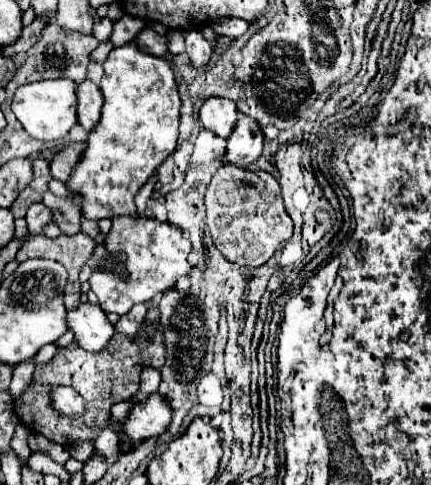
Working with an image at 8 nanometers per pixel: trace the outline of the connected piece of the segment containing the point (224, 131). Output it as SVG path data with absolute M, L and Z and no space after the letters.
M211 97L199 109L199 121L211 133L229 139L233 127L237 125L237 107L233 101L223 97Z

